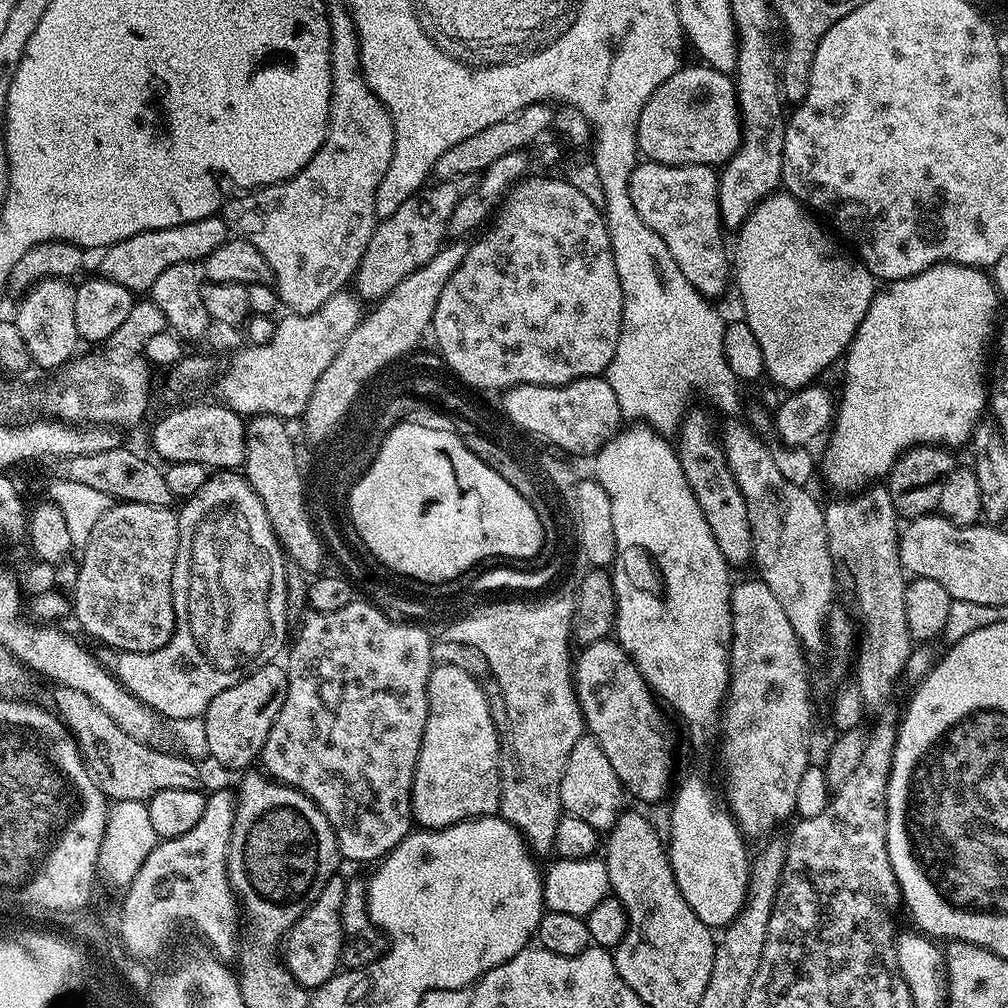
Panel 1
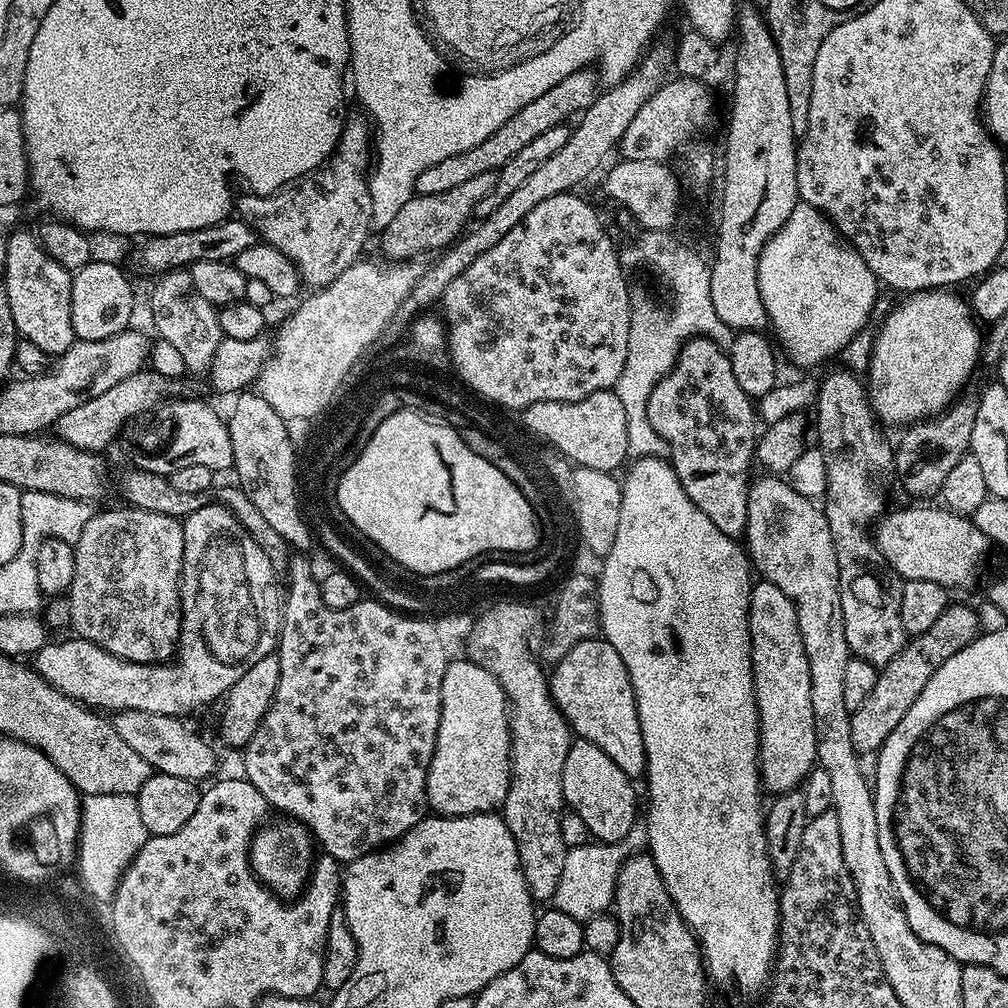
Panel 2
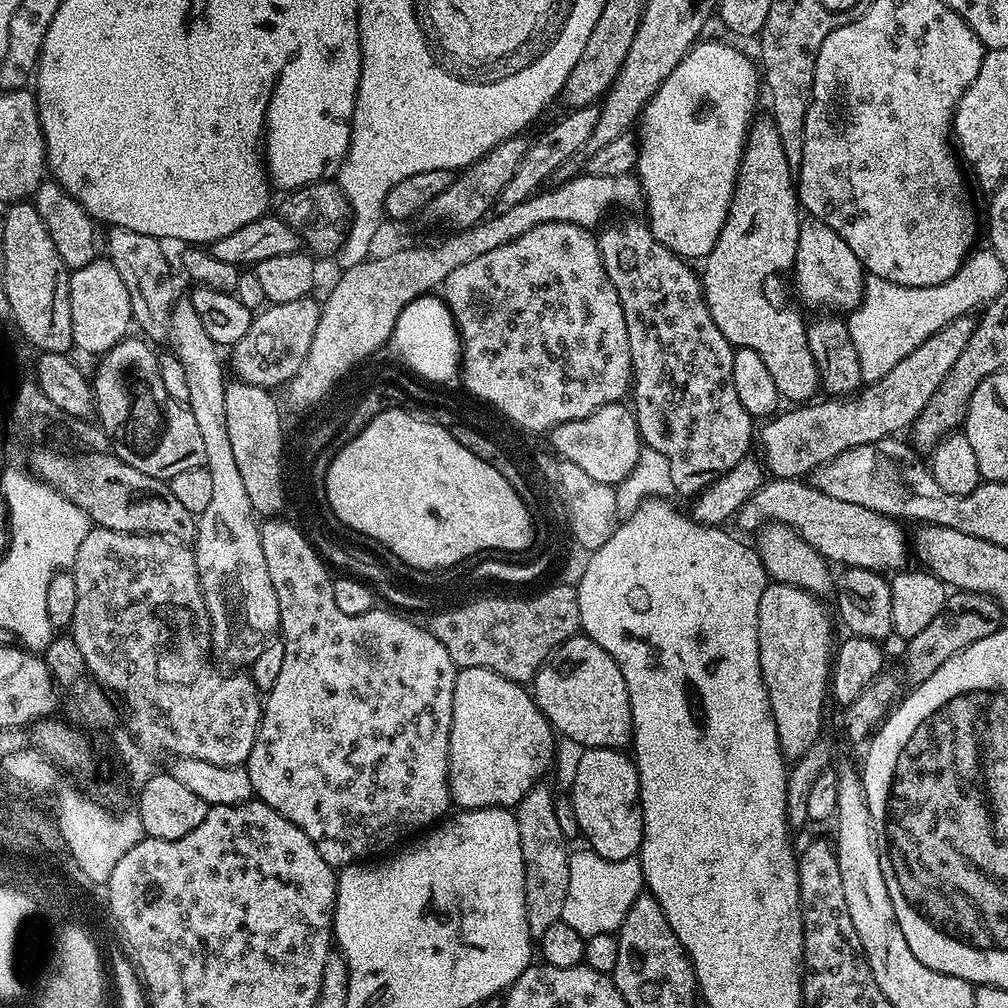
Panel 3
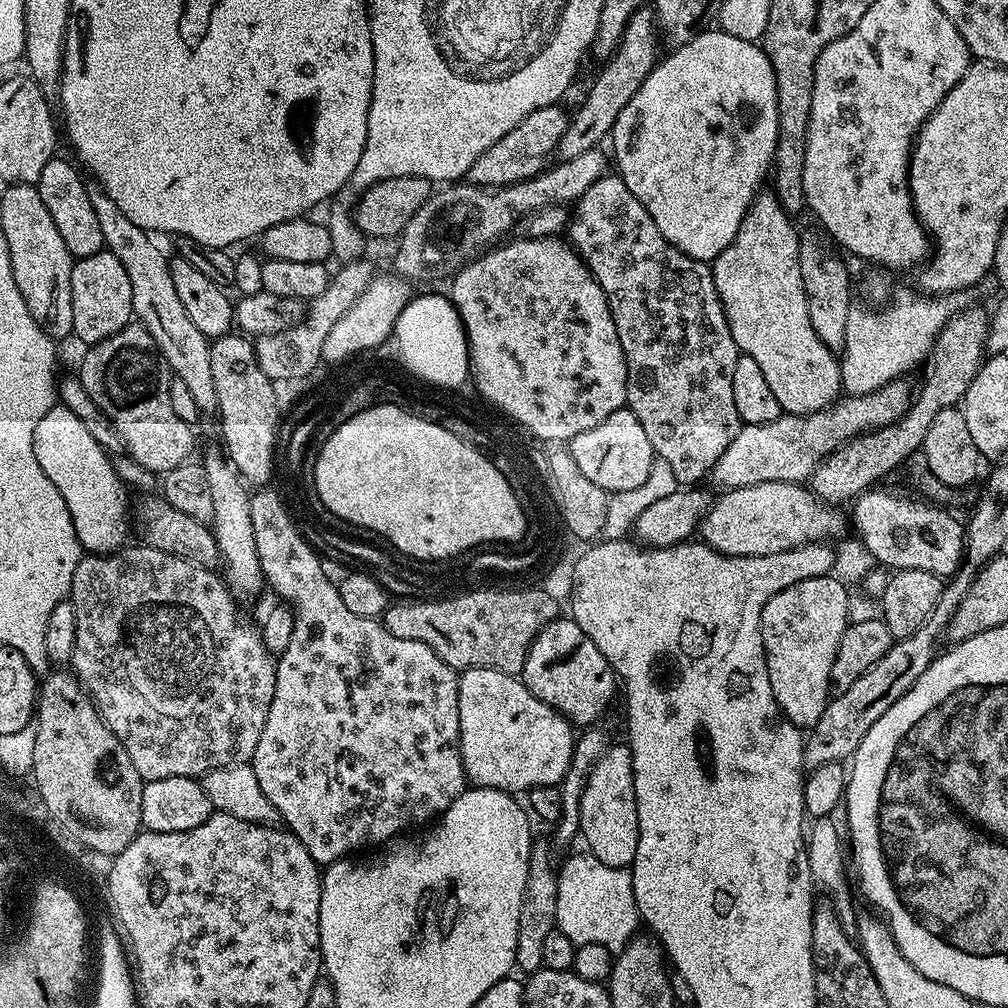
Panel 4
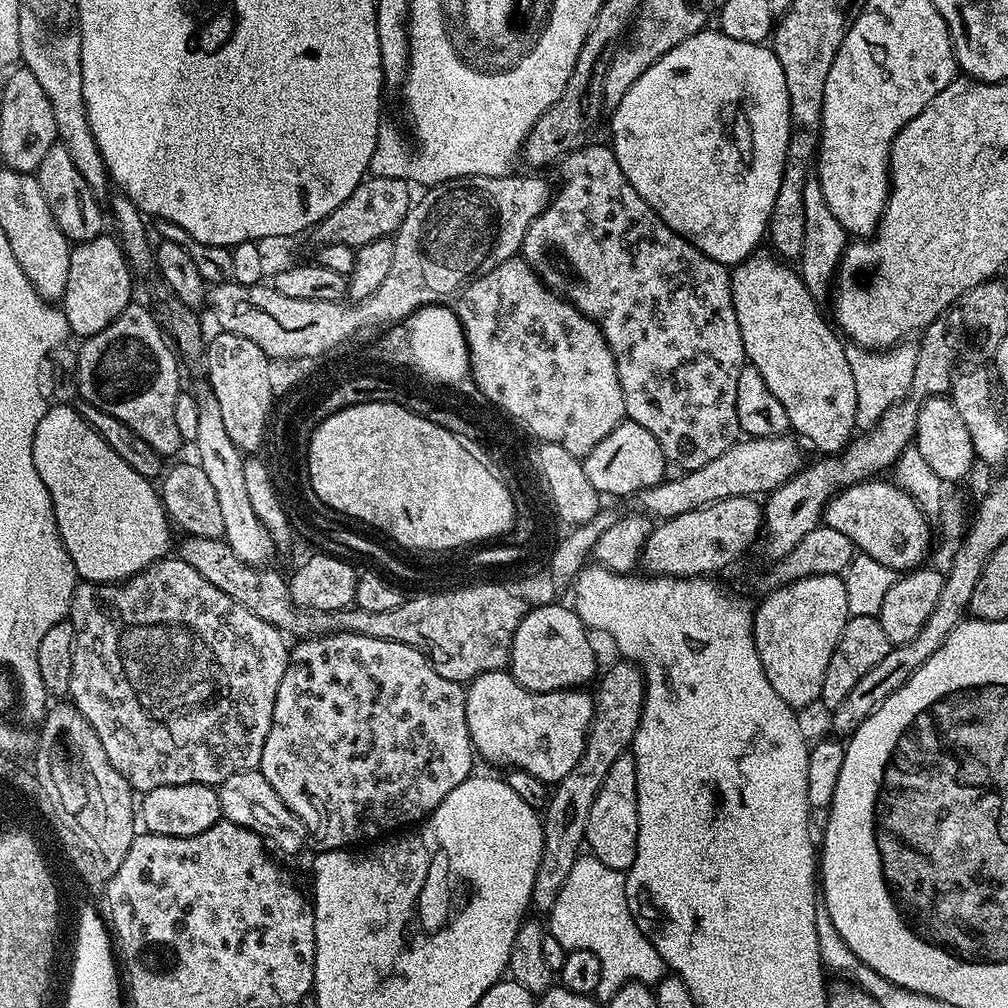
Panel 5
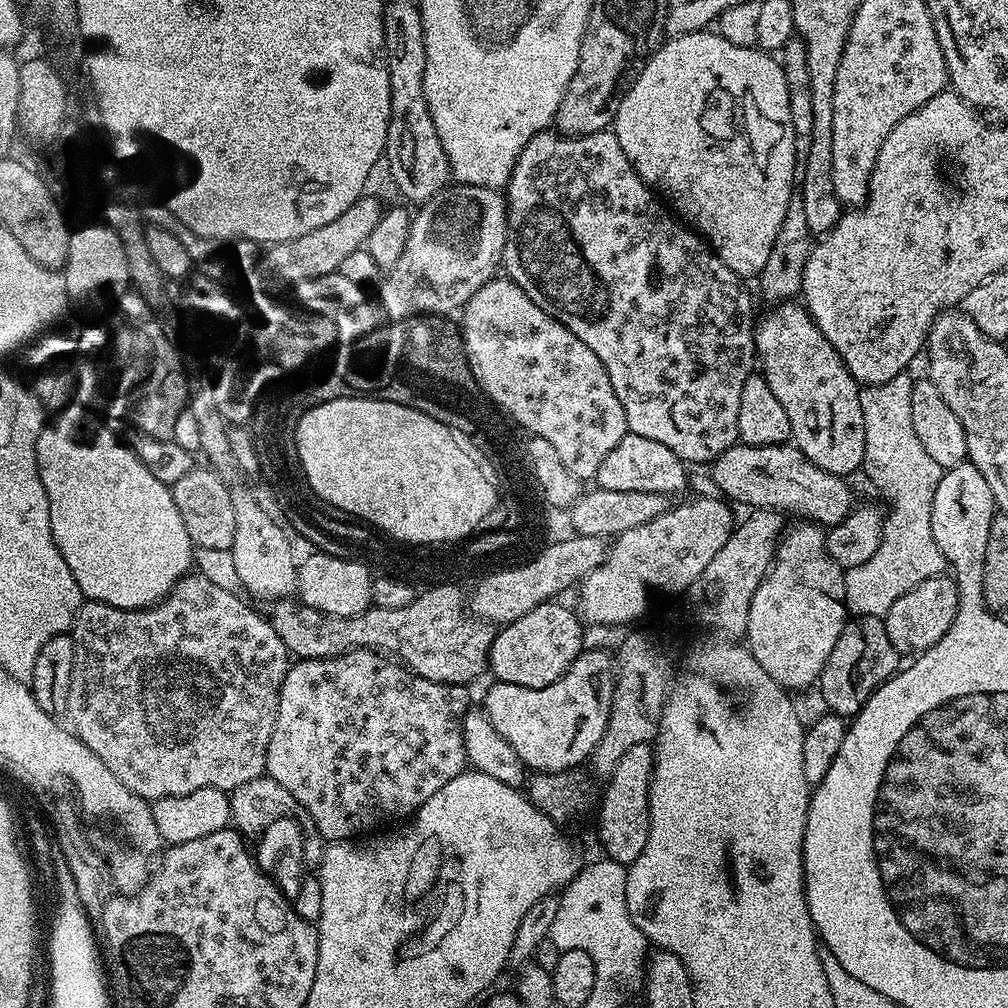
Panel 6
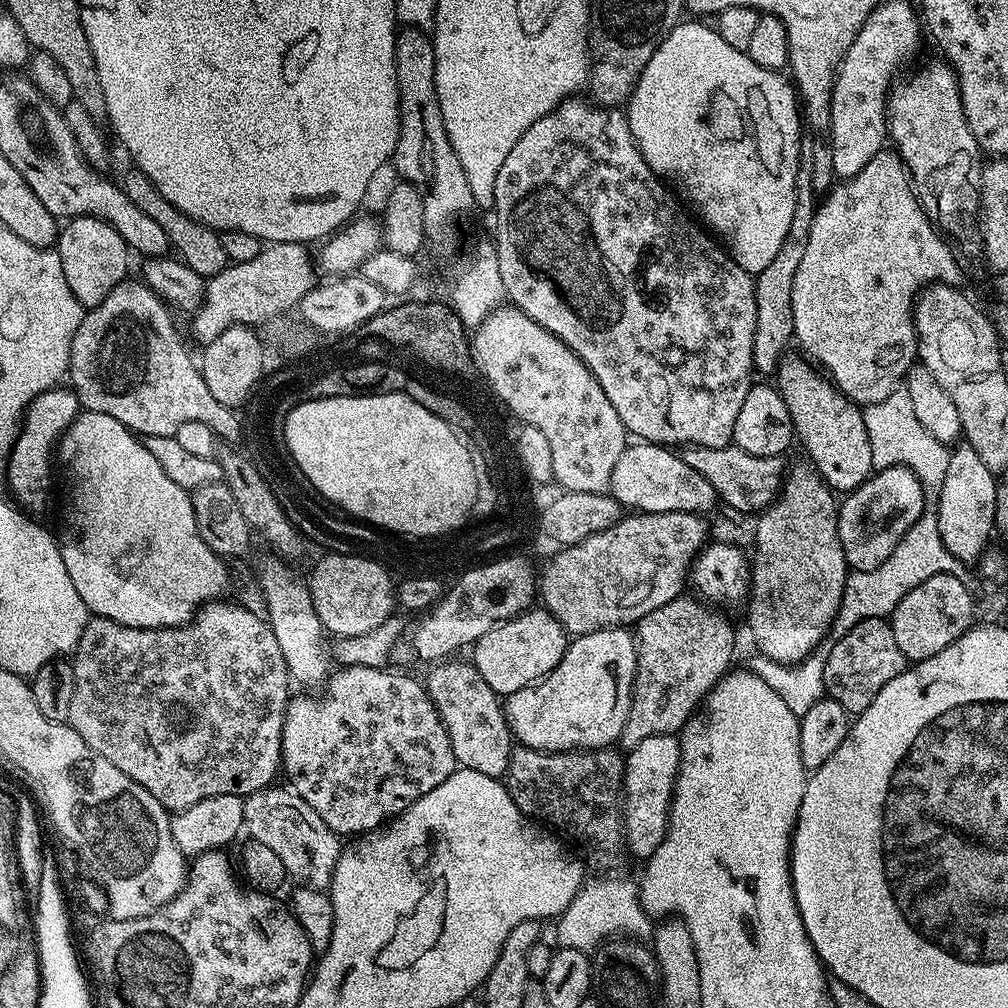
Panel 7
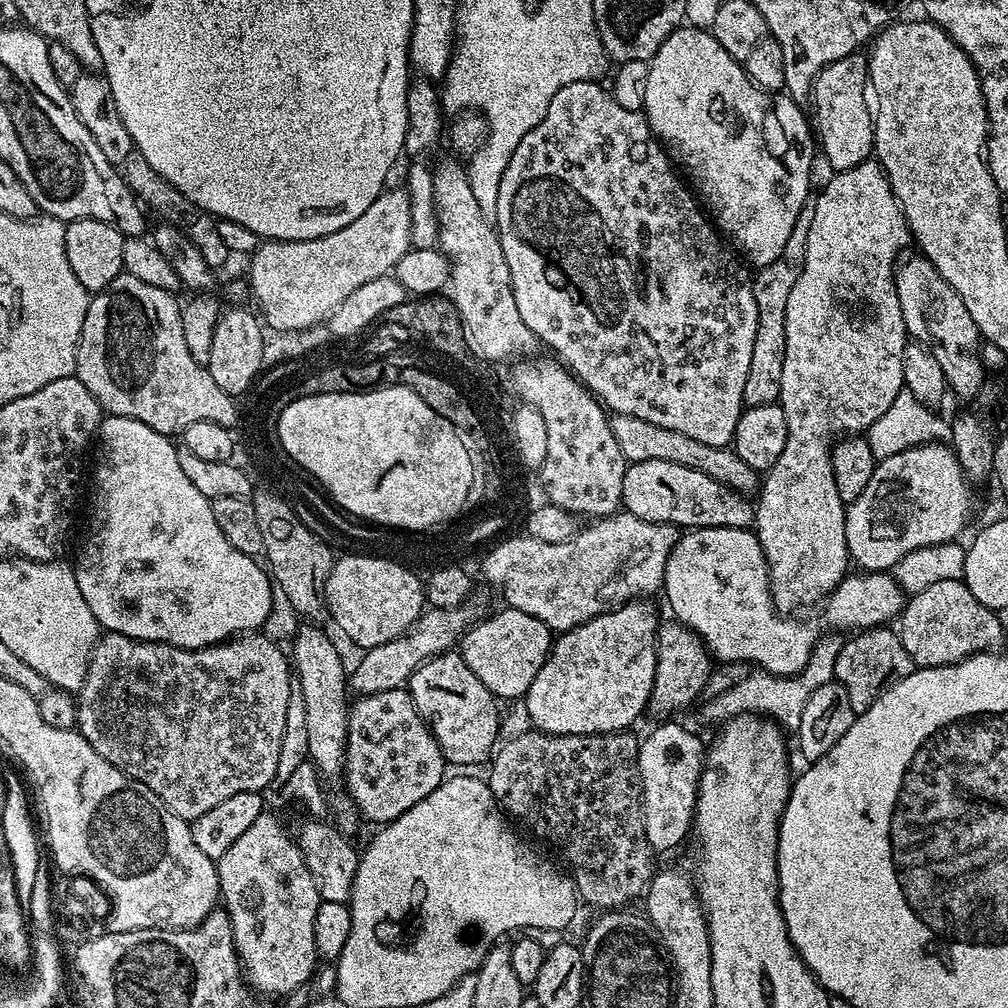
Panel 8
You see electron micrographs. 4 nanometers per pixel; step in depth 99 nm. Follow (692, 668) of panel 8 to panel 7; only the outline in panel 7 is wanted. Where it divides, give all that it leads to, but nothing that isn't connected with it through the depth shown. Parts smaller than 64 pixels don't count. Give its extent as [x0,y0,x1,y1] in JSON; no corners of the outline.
[618,595,736,749]

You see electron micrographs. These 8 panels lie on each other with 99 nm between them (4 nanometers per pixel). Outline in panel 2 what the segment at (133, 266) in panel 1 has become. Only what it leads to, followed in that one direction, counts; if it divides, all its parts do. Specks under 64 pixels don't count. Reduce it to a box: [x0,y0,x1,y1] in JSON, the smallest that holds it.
[136,218,258,274]

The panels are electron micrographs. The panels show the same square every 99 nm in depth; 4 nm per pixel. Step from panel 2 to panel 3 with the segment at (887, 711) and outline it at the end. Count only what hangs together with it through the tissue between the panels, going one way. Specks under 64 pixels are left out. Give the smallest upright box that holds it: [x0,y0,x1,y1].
[902,591,1002,686]

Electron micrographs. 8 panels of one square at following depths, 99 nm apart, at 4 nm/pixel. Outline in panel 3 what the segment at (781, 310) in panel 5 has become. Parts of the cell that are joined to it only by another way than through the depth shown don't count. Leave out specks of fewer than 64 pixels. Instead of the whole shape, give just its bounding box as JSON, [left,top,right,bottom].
[702,118,820,402]

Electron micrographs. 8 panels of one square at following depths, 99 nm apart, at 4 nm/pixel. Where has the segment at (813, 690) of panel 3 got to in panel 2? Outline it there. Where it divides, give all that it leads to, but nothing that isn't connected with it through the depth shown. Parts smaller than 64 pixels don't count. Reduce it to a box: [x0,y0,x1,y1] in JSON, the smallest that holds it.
[748,588,816,794]

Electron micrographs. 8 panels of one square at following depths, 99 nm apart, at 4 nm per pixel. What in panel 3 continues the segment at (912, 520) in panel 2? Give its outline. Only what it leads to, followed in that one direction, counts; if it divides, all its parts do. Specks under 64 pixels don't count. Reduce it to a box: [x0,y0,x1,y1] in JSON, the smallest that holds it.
[738,479,910,570]

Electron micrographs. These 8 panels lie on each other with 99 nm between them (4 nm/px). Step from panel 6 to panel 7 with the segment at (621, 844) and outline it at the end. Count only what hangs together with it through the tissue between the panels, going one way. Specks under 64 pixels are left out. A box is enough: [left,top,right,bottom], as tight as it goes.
[622,735,680,861]

